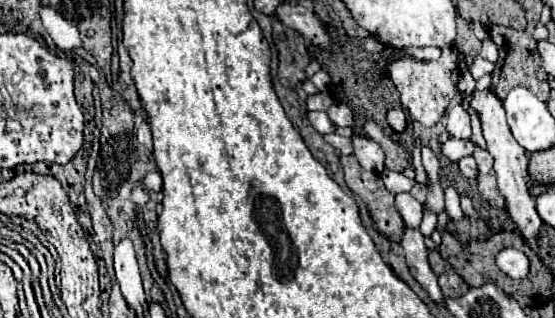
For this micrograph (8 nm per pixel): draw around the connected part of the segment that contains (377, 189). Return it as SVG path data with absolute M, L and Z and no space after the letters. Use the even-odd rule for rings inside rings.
M341 155L341 165L345 171L347 187L367 203L373 225L391 241L401 241L405 223L395 209L395 197L385 189L381 177L373 171L365 171L357 163L355 155Z

